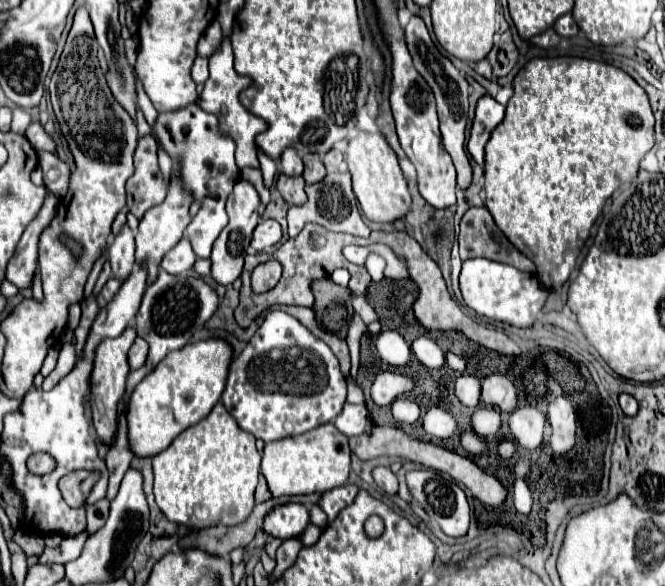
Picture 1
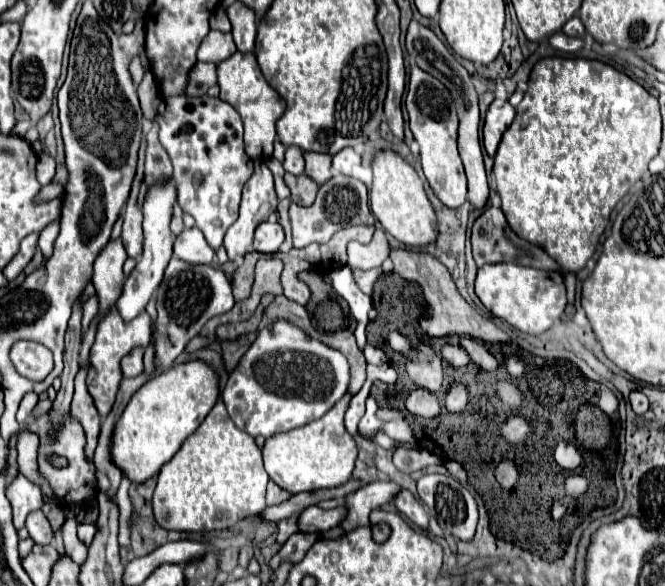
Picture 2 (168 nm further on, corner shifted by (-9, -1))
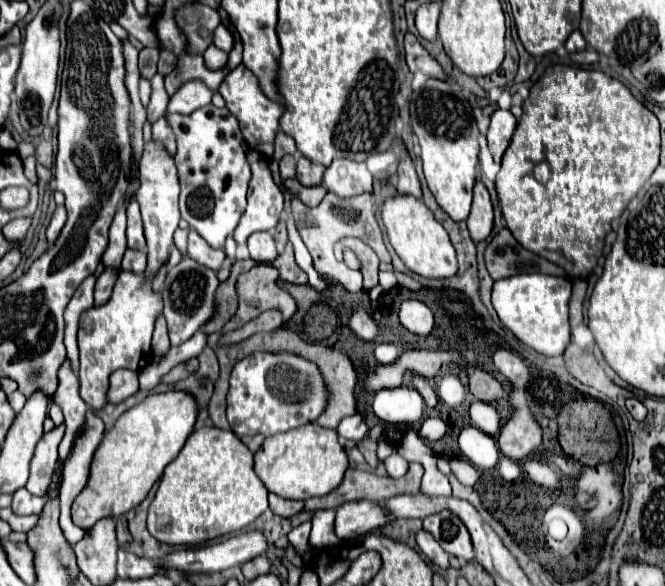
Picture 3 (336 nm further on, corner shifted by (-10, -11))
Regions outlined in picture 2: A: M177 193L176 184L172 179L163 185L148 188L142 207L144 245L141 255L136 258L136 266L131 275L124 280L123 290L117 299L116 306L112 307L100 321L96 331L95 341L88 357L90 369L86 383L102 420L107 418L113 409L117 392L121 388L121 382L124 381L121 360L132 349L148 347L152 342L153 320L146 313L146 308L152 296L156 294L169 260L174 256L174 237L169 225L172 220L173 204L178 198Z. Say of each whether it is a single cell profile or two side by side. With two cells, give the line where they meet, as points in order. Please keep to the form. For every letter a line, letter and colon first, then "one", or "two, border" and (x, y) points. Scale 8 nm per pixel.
A: two, border (116, 306), (116, 311), (125, 322), (131, 320), (142, 311), (145, 312)

